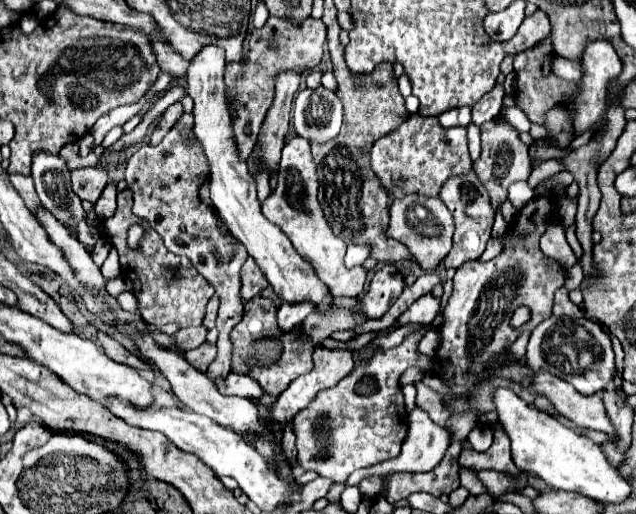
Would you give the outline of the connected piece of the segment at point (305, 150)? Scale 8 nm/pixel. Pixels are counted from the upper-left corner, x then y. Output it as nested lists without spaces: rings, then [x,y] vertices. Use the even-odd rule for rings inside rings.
[[[294,137],[282,149],[278,181],[276,181],[276,187],[270,191],[270,195],[264,199],[262,213],[268,221],[278,225],[288,235],[298,255],[306,259],[312,267],[316,267],[316,273],[330,287],[334,297],[358,299],[358,295],[364,291],[368,271],[362,265],[346,269],[344,265],[346,241],[334,235],[330,223],[326,221],[320,201],[318,201],[318,187],[320,183],[316,177],[316,163],[312,159],[310,145],[302,137]]]

